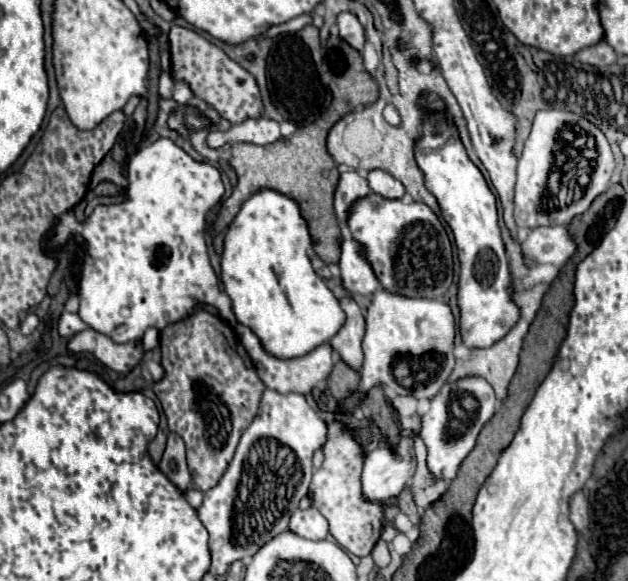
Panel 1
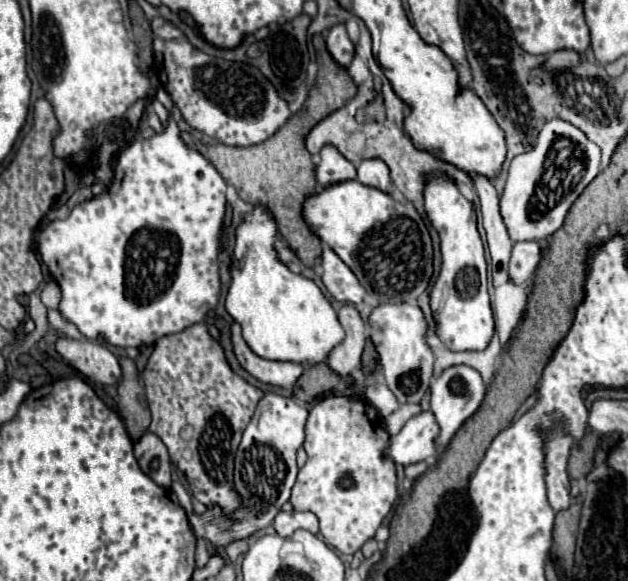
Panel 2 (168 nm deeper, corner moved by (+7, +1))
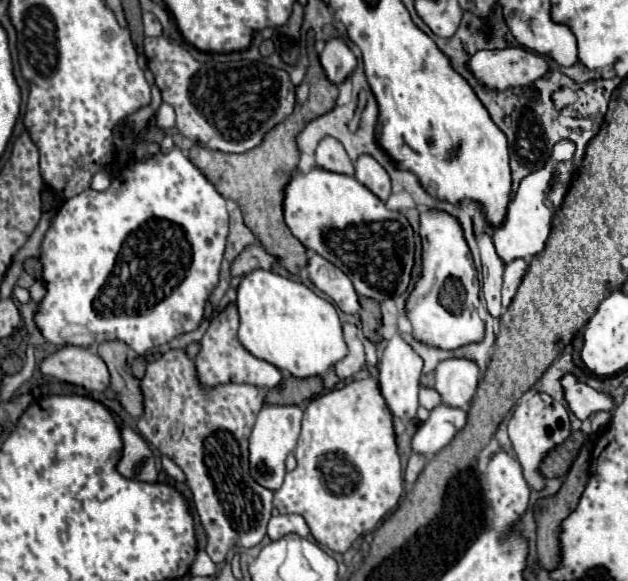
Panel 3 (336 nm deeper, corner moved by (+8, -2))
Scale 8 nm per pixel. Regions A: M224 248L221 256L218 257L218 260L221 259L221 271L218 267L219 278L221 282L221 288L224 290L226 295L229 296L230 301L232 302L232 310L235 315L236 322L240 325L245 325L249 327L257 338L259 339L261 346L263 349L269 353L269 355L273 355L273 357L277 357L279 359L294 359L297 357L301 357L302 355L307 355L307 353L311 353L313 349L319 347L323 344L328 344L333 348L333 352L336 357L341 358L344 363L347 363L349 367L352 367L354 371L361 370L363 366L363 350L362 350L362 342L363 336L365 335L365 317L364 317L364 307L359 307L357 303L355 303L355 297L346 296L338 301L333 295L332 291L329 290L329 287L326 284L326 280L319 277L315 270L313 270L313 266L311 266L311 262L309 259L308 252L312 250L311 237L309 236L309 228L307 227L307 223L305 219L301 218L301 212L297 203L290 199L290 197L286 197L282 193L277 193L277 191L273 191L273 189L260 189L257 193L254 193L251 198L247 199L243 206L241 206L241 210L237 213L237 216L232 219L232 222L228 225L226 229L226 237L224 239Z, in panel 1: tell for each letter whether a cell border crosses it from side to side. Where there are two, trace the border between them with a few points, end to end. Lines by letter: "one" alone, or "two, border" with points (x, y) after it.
A: two, border (340, 301), (345, 320), (328, 344)

